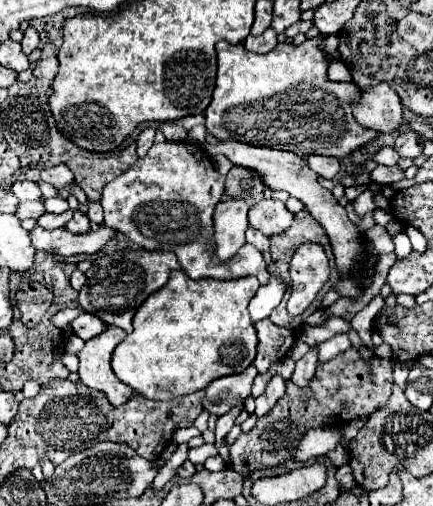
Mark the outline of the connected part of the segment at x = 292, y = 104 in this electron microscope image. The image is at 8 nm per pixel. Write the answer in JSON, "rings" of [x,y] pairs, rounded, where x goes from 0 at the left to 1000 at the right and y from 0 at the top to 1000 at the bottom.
{"rings":[[[744,73],[711,77],[693,89],[661,81],[637,89],[619,109],[596,109],[559,85],[536,89],[508,81],[499,89],[499,172],[471,219],[480,263],[508,279],[545,275],[573,287],[693,302],[693,310],[767,306],[781,314],[873,275],[868,259],[841,255],[813,227],[813,208],[831,200],[831,176],[818,164],[758,156],[753,121],[734,101],[739,85]]]}

